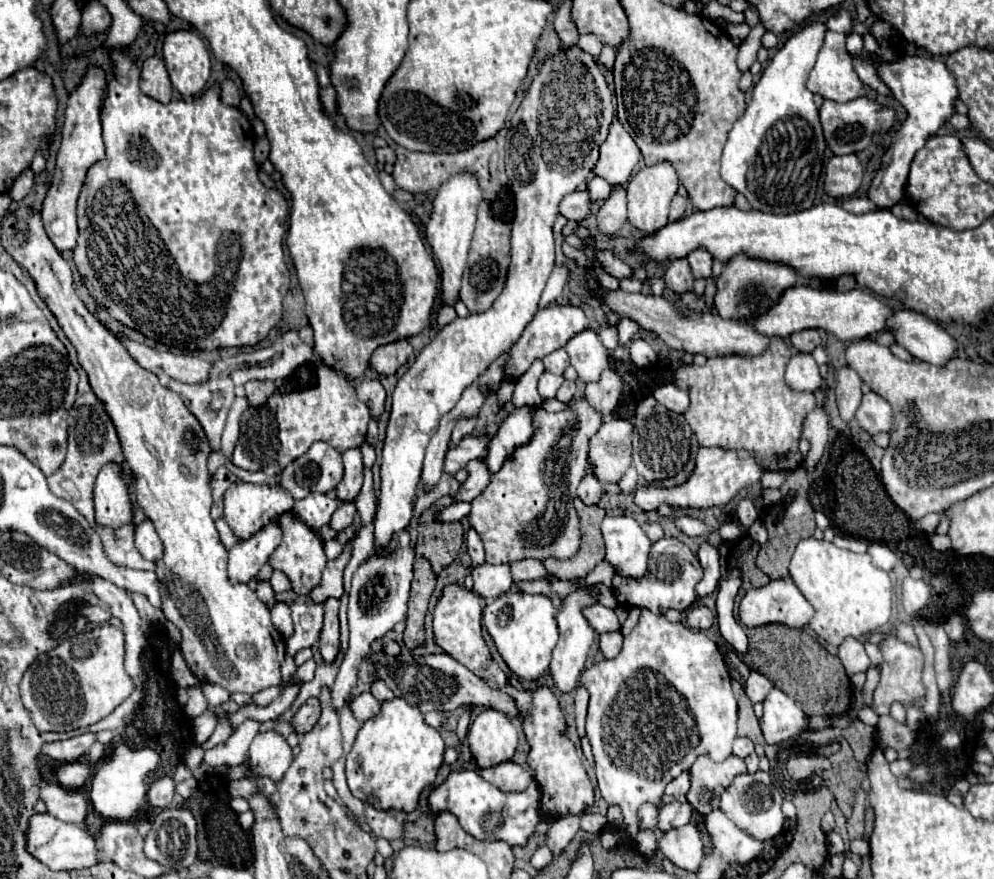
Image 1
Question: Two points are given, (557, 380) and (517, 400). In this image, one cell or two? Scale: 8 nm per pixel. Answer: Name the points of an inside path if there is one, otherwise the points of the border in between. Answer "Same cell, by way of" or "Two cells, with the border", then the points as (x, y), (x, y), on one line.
Two cells, with the border (543, 399), (540, 397), (540, 394), (538, 393), (537, 384), (540, 380), (540, 377), (542, 376), (542, 373), (544, 373), (545, 370)

